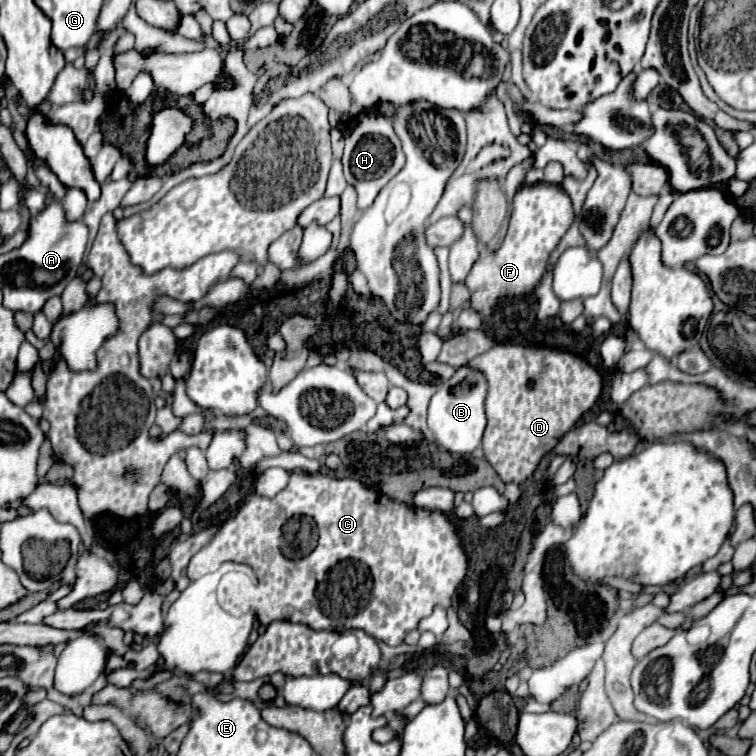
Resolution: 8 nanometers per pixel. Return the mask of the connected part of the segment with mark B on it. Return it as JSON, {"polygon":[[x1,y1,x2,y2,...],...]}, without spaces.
{"polygon":[[460,367,452,379,444,381,430,399,428,407,428,429,432,431,436,443,450,453,458,455,472,453,480,445,482,431,486,429,484,399,486,379,482,379,478,371,470,371,470,367]]}

